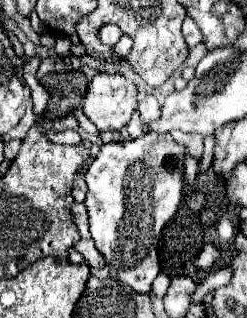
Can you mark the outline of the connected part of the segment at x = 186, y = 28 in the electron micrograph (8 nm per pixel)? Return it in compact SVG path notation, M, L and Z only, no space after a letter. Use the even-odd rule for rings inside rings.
M186 16L186 18L184 18L184 24L182 24L182 34L184 34L186 44L188 44L190 48L202 42L202 34L200 34L198 26L194 24L194 20L192 20L190 16Z

